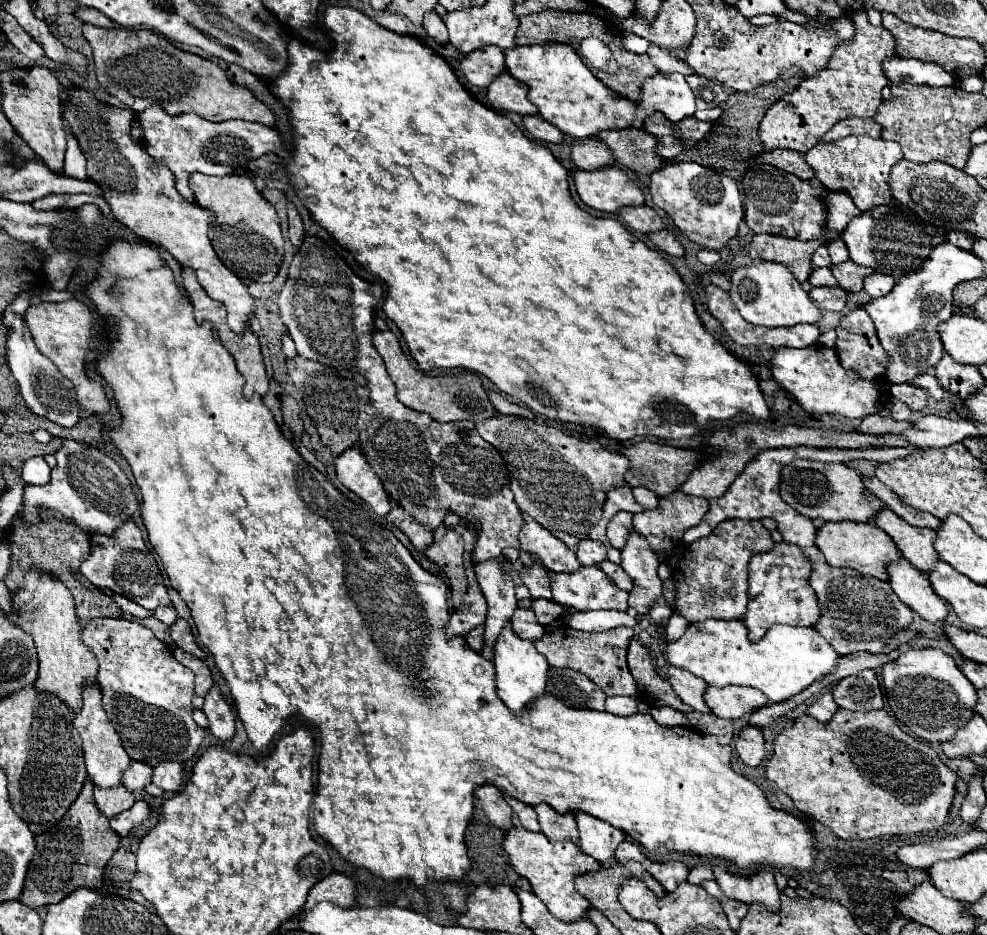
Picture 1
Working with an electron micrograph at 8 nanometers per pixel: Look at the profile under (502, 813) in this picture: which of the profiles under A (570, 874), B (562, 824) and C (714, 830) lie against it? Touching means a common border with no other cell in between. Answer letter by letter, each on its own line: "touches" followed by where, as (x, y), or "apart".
A: touches (512, 823)
B: apart
C: touches (486, 784)

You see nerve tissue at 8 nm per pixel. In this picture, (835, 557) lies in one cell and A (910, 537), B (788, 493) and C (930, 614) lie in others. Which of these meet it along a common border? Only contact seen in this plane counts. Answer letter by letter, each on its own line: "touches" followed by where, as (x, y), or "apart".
A: touches (889, 536)
B: touches (849, 521)
C: touches (887, 567)

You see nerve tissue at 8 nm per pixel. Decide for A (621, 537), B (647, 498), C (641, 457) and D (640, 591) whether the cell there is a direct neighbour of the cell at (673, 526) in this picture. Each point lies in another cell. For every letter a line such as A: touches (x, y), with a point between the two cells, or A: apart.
A: touches (633, 523)
B: touches (653, 508)
C: touches (668, 494)
D: touches (649, 545)

